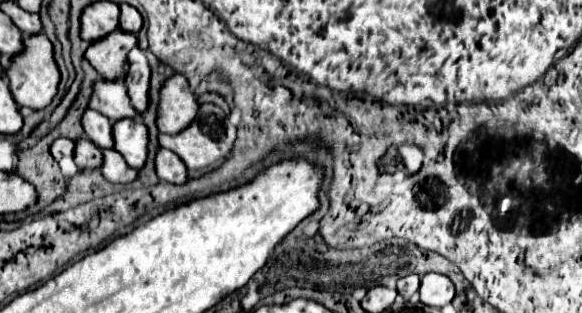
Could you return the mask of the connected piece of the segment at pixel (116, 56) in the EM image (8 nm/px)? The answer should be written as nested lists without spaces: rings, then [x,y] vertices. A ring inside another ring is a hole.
[[[117,30],[101,40],[95,40],[87,48],[85,58],[105,80],[115,80],[115,78],[125,76],[123,66],[127,62],[129,50],[135,44],[137,44],[137,38],[133,34],[129,34],[125,30]]]

